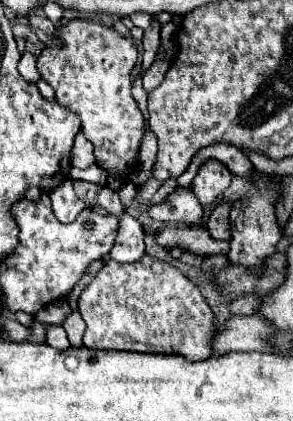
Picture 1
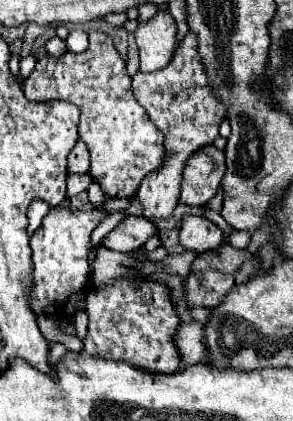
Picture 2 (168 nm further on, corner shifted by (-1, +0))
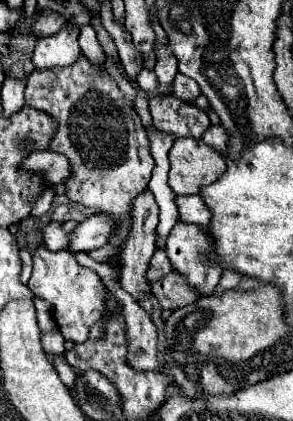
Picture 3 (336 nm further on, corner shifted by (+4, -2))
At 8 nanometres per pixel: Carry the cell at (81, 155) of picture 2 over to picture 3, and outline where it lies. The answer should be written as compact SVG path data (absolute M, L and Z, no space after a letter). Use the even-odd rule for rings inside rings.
M43 152L43 154L31 154L25 160L27 170L33 172L43 172L49 184L65 184L67 178L71 176L71 162L65 154L59 152Z

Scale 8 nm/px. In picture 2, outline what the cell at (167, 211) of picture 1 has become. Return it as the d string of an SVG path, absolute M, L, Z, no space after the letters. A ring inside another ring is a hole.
M186 216L182 220L182 230L178 238L186 250L192 250L196 254L218 250L224 244L222 230L202 216Z

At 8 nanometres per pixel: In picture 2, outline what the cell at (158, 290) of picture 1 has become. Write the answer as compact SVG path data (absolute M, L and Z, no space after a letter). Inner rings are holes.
M120 278L112 286L92 286L86 294L88 304L88 334L80 356L100 356L106 360L128 362L138 370L154 374L174 374L182 362L172 342L174 330L180 324L168 288L158 282Z

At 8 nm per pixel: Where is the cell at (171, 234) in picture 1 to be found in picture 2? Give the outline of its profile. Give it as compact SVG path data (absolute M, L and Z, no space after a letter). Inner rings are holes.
M126 216L102 238L102 246L118 252L132 252L140 248L156 230L158 228L144 216Z

